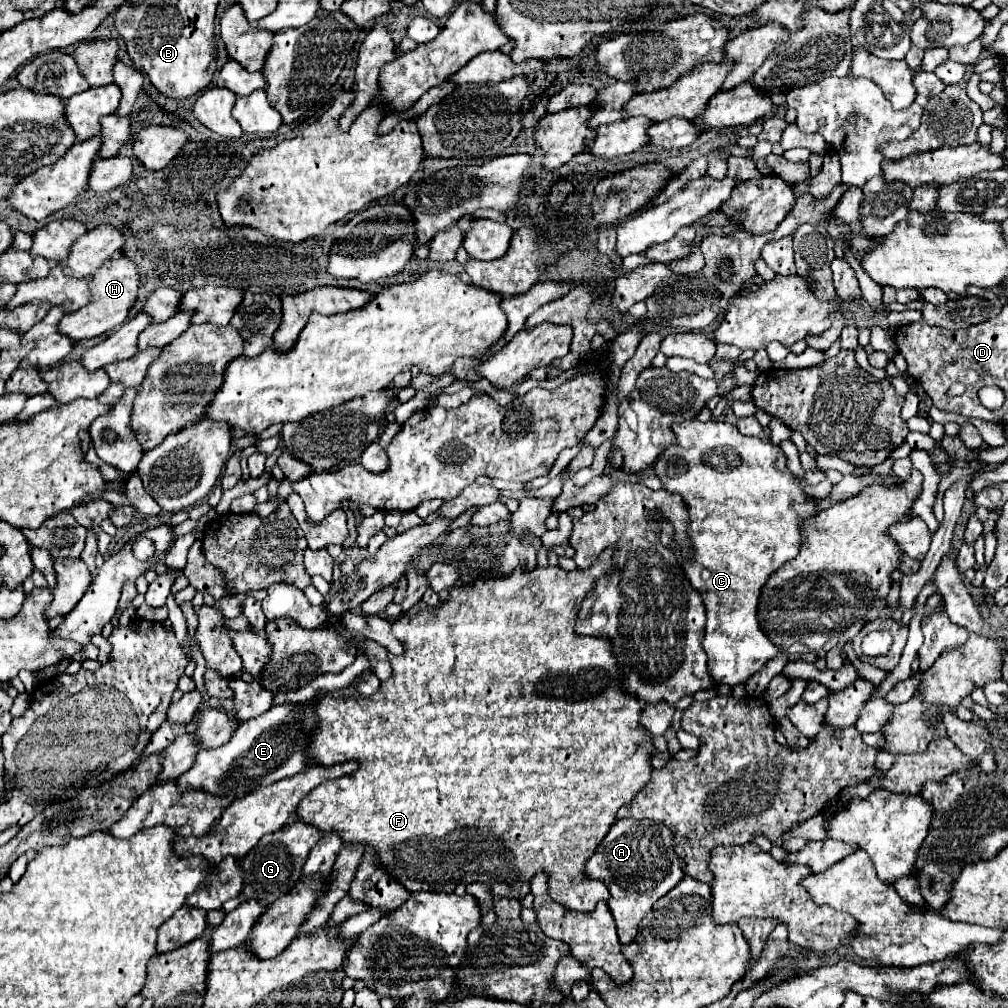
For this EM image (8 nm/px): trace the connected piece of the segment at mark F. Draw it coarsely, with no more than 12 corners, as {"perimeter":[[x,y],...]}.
{"perimeter":[[611,569],[415,603],[297,817],[411,893],[567,909],[651,779]]}

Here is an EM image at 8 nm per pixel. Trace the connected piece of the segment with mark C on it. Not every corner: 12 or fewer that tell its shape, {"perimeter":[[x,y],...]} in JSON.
{"perimeter":[[673,423],[657,459],[689,505],[683,561],[719,685],[779,655],[765,579],[817,501],[781,447]]}

